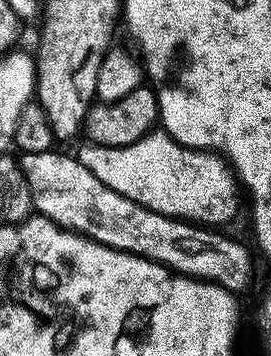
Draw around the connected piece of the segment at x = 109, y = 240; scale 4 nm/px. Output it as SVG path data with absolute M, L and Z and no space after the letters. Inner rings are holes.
M24 153L18 158L19 166L23 168L25 179L29 183L31 204L34 212L41 217L48 217L63 229L71 229L82 233L84 237L92 237L97 243L120 249L126 253L135 253L139 257L147 257L151 261L159 261L168 269L183 274L185 277L198 277L211 281L214 285L225 287L231 293L242 295L255 281L255 261L251 253L239 241L226 237L223 231L204 227L198 223L184 221L177 217L166 217L157 211L147 209L141 203L105 187L89 167L82 165L78 156L67 153Z

